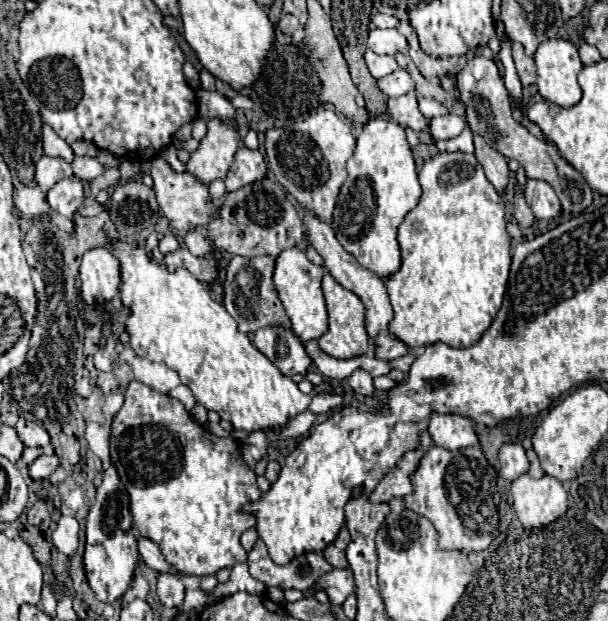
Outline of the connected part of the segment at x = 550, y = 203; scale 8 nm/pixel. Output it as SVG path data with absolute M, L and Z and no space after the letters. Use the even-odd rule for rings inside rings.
M528 181L526 201L536 219L554 219L560 215L560 201L546 181Z

